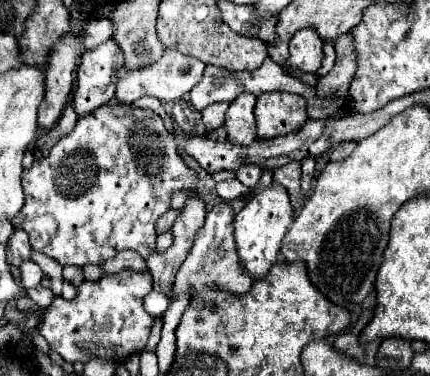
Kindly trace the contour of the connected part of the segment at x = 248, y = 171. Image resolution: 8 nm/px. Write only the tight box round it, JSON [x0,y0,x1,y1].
[236,164,262,188]

